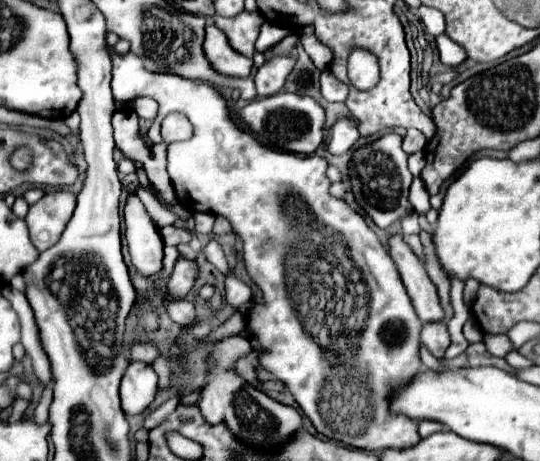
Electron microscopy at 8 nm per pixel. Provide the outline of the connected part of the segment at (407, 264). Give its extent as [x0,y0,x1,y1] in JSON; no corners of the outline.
[389,235,445,323]

